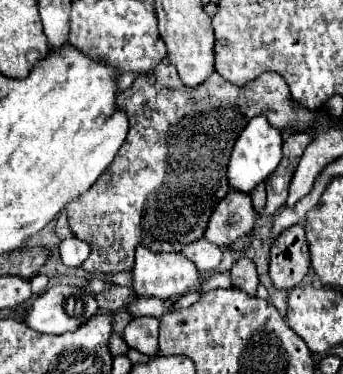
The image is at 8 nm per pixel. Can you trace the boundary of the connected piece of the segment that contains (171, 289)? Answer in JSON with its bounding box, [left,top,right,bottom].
[132,244,200,298]

